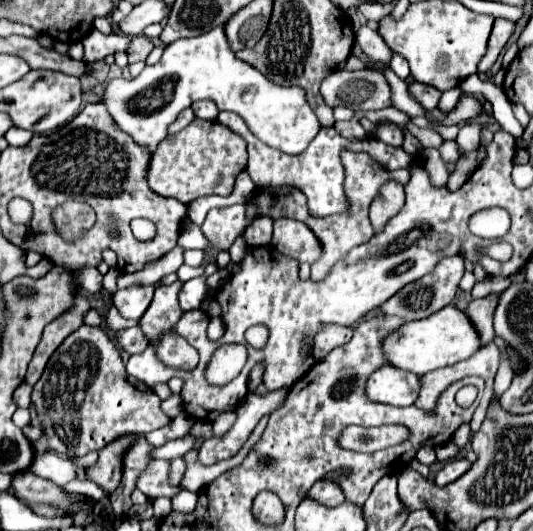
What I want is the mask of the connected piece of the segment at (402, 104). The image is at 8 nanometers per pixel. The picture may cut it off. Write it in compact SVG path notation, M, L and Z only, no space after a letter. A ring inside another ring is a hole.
M394 74L392 82L388 82L388 84L392 86L392 104L390 104L392 108L396 108L396 110L400 110L400 112L404 112L408 116L422 116L424 114L424 108L420 108L418 104L414 104L410 100L410 96L408 96L408 84L402 78L398 78Z

